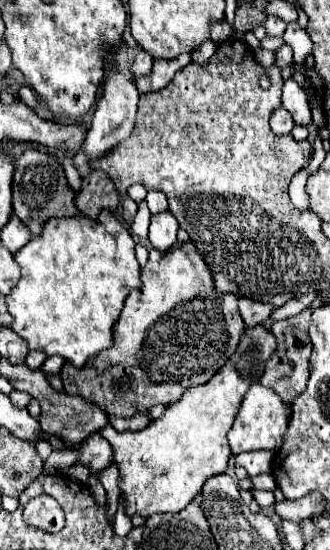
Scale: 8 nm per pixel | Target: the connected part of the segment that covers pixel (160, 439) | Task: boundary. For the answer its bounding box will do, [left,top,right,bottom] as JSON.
[98,325,276,515]

